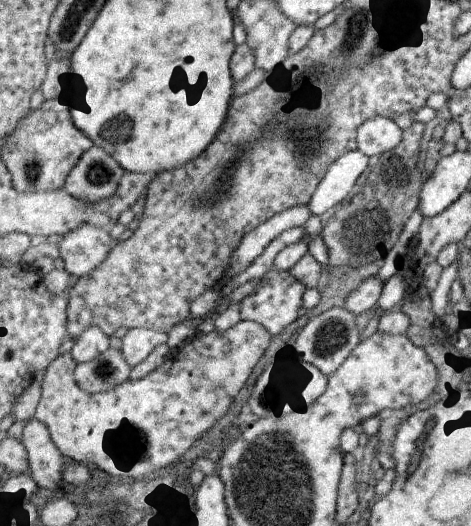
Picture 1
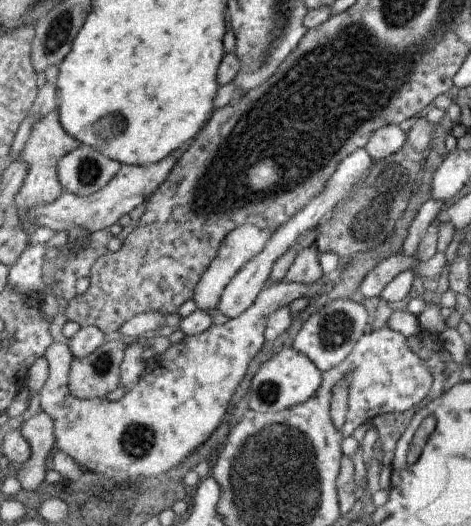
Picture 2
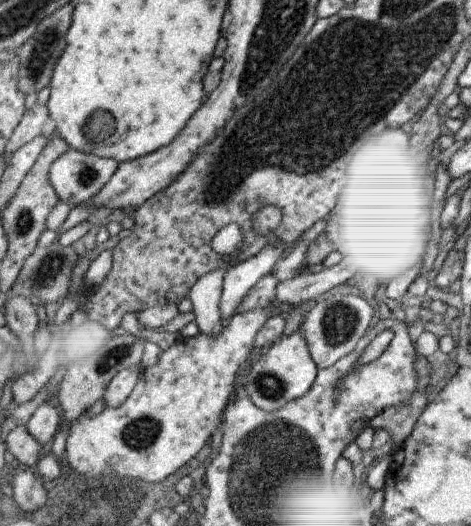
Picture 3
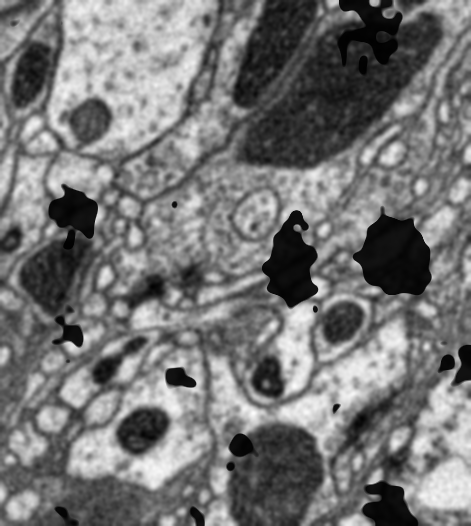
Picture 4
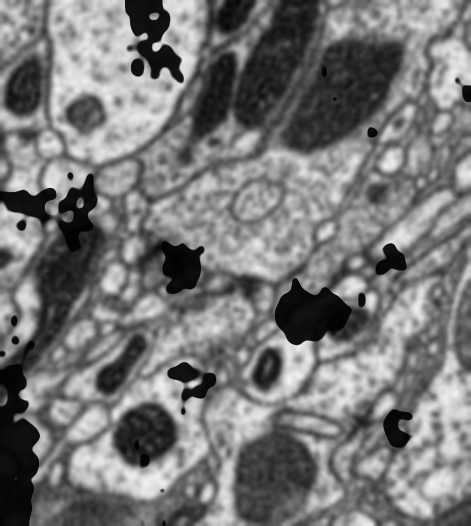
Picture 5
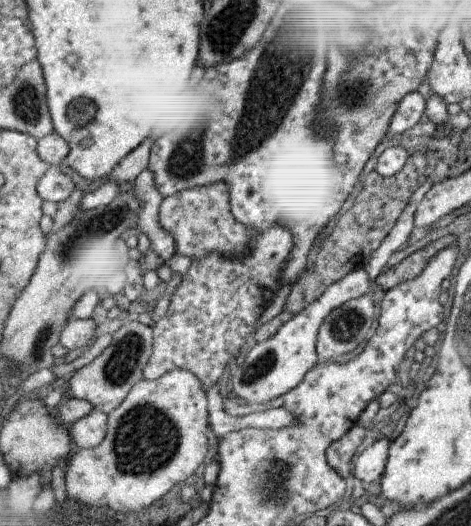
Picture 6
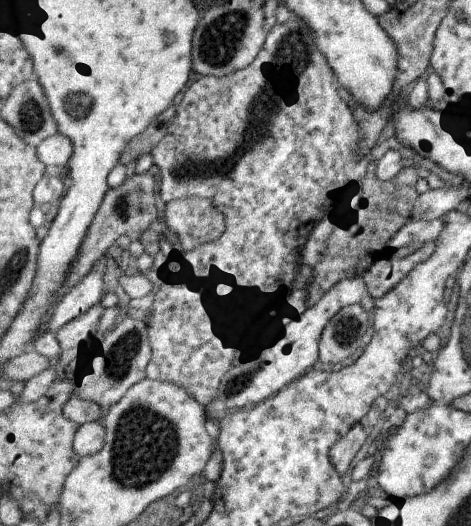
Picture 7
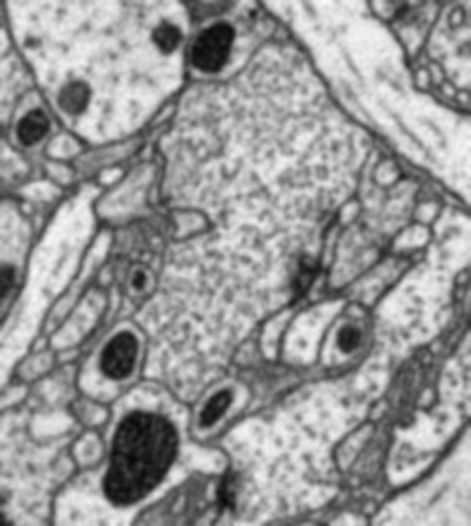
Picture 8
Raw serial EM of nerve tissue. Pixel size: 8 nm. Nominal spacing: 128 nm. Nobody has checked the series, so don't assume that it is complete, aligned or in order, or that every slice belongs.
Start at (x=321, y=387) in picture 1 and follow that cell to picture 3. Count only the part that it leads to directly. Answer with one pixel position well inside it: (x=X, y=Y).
(x=288, y=373)

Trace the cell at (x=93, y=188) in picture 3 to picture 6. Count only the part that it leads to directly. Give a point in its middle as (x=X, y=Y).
(x=57, y=187)

